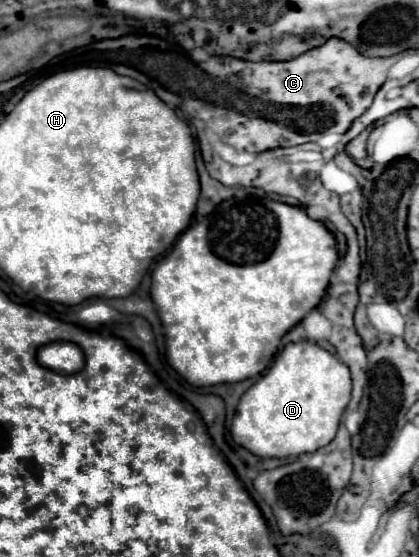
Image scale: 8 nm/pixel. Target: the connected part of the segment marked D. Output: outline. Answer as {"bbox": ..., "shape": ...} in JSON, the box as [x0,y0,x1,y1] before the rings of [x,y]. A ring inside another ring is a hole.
{"bbox":[230,342,350,458],"shape":[[[314,342],[286,344],[286,348],[274,358],[274,364],[260,376],[260,380],[242,394],[230,426],[232,438],[260,458],[290,458],[306,452],[316,452],[336,436],[342,412],[350,402],[350,392],[350,370],[346,364],[342,364],[342,360]]]}

